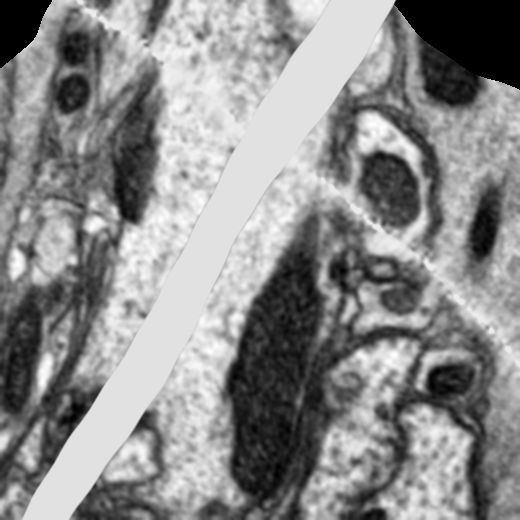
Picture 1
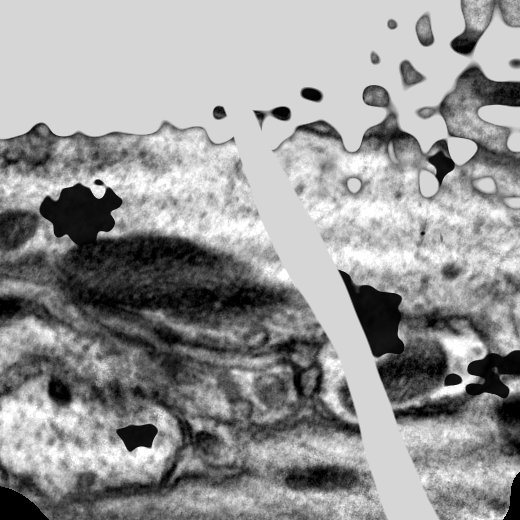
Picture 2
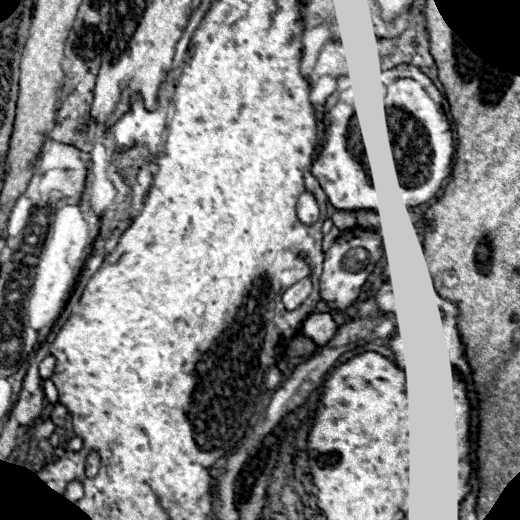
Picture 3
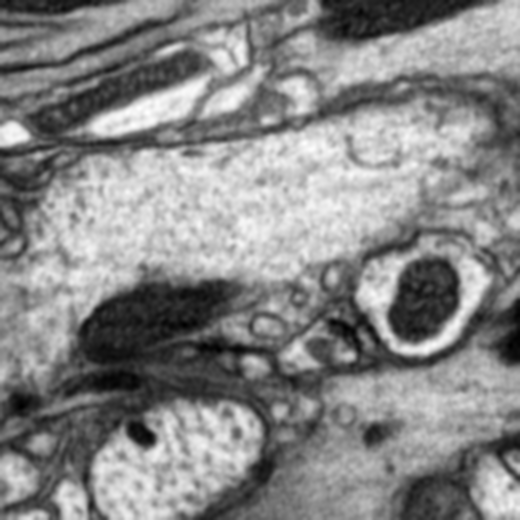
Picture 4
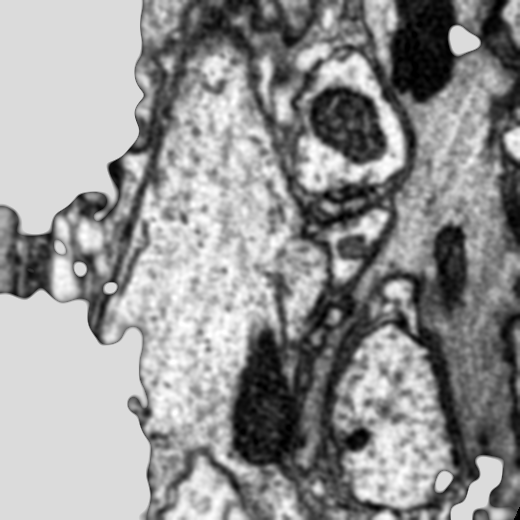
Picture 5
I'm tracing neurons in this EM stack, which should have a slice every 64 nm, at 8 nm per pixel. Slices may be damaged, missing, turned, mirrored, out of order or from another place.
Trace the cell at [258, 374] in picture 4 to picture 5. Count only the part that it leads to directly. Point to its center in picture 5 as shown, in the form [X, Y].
[333, 317]

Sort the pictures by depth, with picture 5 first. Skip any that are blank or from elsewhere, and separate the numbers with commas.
5, 4, 3, 2, 1

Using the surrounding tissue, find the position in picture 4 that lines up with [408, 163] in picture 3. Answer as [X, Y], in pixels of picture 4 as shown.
[416, 318]

